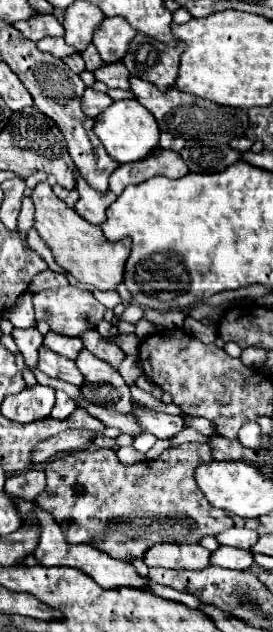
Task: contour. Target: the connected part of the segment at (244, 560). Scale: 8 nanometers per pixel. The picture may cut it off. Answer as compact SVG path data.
M218 546L212 556L210 562L222 568L232 568L232 570L248 570L254 562L250 550L240 550L240 548L224 548Z

